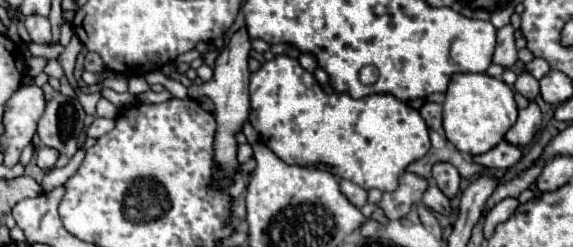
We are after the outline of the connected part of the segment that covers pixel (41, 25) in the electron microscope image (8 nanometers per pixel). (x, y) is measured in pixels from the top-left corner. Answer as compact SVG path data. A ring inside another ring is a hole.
M27 16L25 28L29 32L31 42L37 42L37 44L51 42L51 26L49 26L49 20L45 16Z

